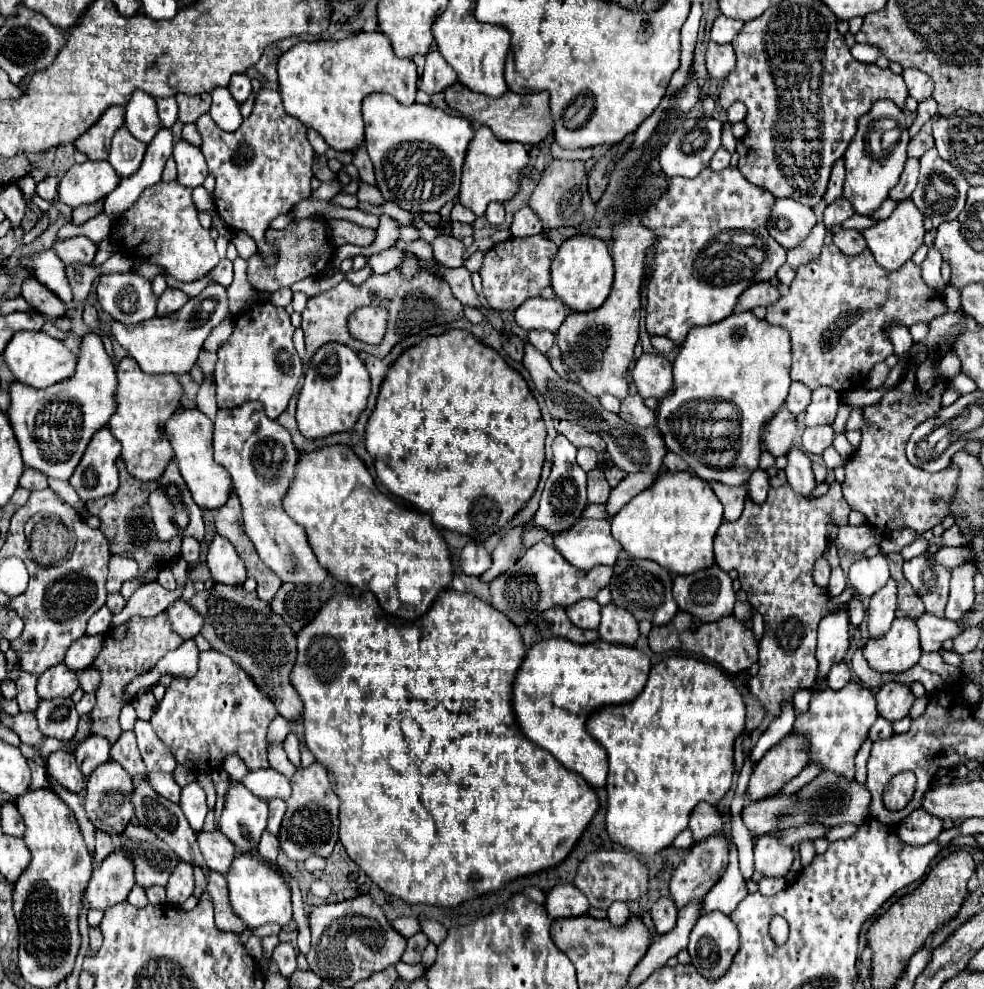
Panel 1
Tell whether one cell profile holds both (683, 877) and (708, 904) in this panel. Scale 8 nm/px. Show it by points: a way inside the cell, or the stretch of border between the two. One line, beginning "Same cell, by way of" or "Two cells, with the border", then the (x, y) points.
Two cells, with the border (701, 901), (708, 895), (708, 892), (711, 892), (713, 885), (717, 884), (721, 875), (728, 869), (730, 848), (728, 838), (722, 831)

